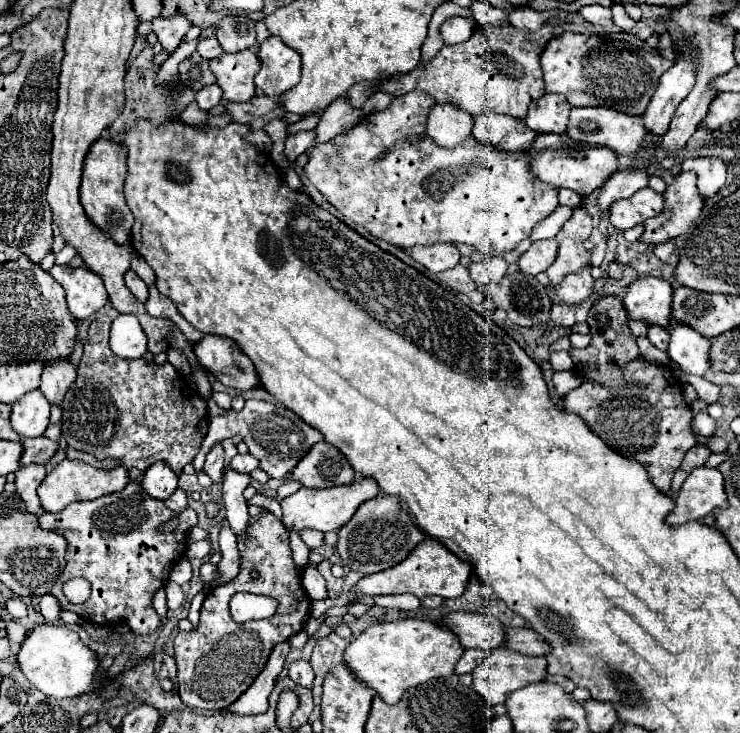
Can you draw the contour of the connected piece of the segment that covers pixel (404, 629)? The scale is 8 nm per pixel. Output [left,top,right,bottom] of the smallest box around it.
[344,619,464,705]

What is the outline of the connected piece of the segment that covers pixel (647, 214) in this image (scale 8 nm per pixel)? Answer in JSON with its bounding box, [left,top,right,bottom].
[610,187,662,231]

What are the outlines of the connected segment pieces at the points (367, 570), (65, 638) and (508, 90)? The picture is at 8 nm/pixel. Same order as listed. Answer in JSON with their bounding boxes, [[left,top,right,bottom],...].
[[336,495,426,575],[18,625,120,699],[380,23,552,119]]

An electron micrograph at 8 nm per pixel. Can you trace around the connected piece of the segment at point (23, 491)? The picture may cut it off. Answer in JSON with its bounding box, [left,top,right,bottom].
[14,465,46,513]

